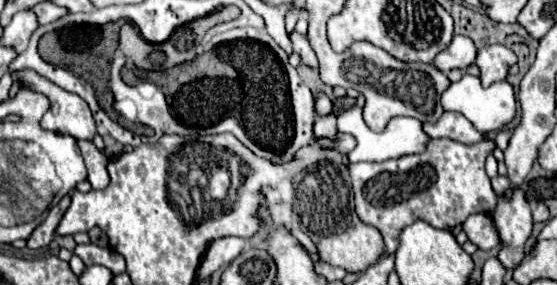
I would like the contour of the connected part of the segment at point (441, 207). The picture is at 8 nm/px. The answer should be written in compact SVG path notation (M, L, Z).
M430 139L426 149L416 155L384 163L352 163L350 179L356 213L364 223L374 225L382 233L386 255L396 251L400 231L416 219L436 229L454 229L472 213L490 213L496 207L496 195L492 193L490 177L484 173L484 159L494 147L494 141L486 139L474 145Z

